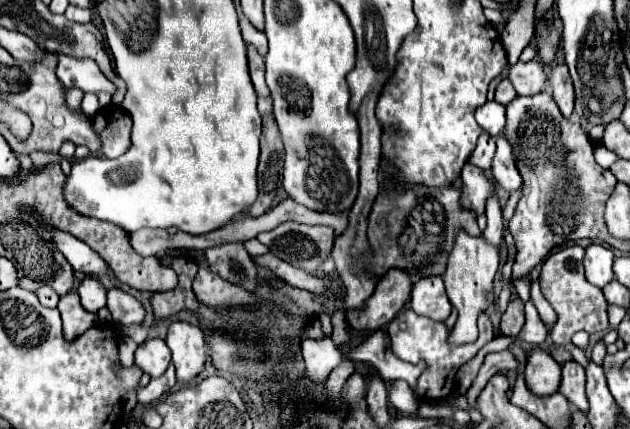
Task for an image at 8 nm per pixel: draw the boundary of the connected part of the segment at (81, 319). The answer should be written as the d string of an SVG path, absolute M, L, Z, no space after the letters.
M76 291L64 295L58 303L58 311L62 315L62 323L64 323L64 339L72 341L76 337L80 337L84 331L92 329L98 323L98 317L84 311L84 307L80 305L80 297Z

